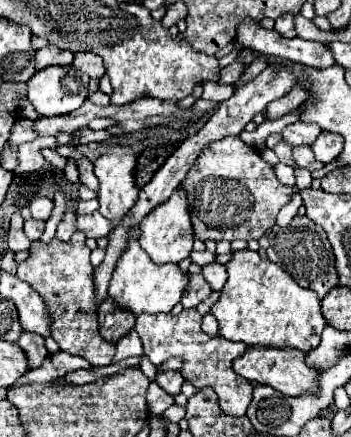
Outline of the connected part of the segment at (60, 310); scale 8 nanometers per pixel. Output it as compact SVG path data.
M75 232L69 242L59 242L55 238L51 244L43 244L37 240L31 244L31 256L19 264L17 278L27 282L47 302L53 318L51 338L63 352L81 356L93 366L107 366L113 362L117 348L113 342L103 340L99 334L97 298L89 254L91 250L85 244L83 232Z

